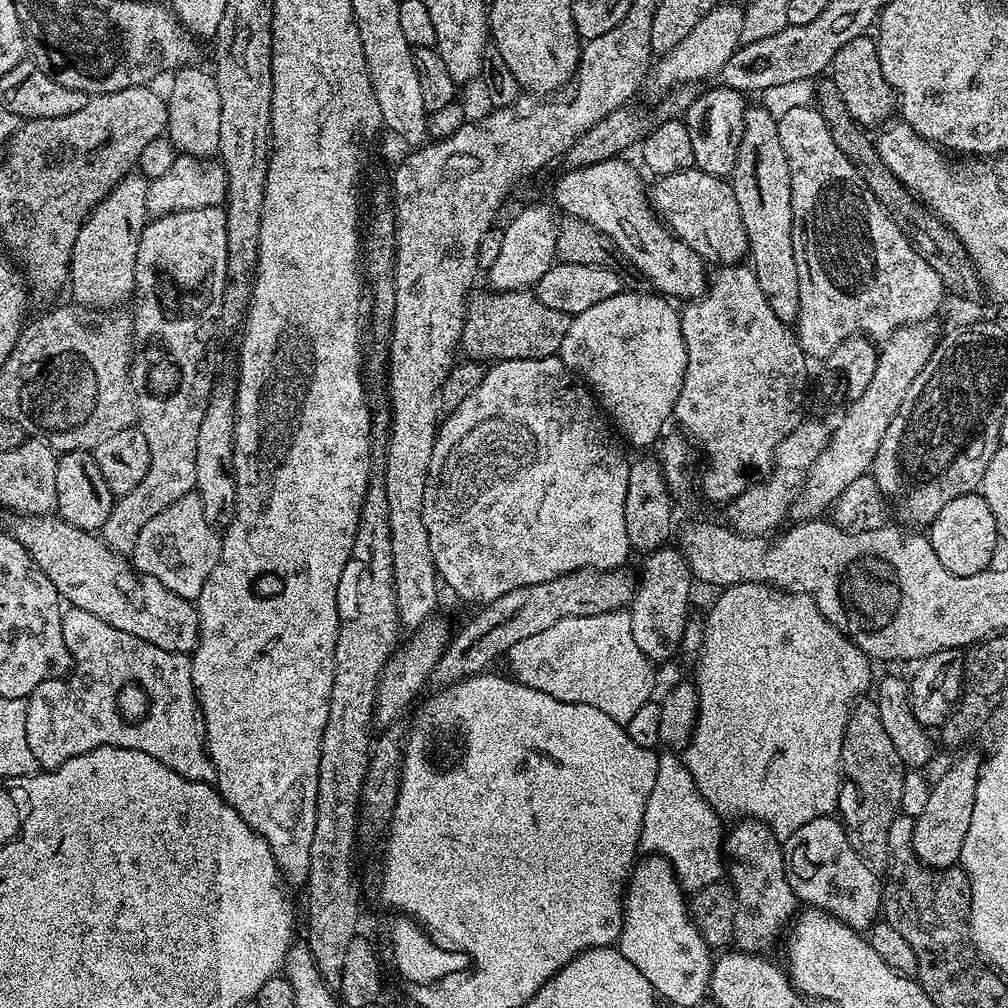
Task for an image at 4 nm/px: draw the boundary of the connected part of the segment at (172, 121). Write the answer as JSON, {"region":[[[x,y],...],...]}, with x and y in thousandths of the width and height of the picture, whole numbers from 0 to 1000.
{"region":[[[184,65],[170,72],[171,84],[165,90],[167,100],[167,140],[176,152],[210,157],[218,150],[216,125],[220,125],[220,97],[216,93],[213,74],[202,67]]]}

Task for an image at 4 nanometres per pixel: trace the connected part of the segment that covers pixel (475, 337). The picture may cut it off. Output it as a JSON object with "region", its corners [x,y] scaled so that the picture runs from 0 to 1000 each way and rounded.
{"region":[[[524,288],[483,289],[477,294],[469,293],[462,302],[456,345],[463,356],[477,359],[533,357],[555,350],[558,335],[562,335],[562,327],[565,327],[566,313],[538,304],[536,297]]]}

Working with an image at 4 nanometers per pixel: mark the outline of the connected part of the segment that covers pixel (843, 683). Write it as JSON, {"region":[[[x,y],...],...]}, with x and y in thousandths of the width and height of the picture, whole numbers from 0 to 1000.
{"region":[[[729,579],[717,584],[711,591],[714,592],[707,597],[702,612],[696,615],[698,628],[692,648],[694,656],[690,659],[690,672],[688,672],[690,688],[694,693],[694,707],[690,713],[690,724],[687,727],[686,735],[683,741],[678,743],[677,753],[688,772],[688,780],[692,780],[696,792],[700,792],[700,796],[710,805],[711,810],[753,813],[770,828],[771,833],[777,835],[786,831],[792,819],[800,819],[800,815],[813,810],[825,810],[830,805],[835,781],[833,753],[840,716],[846,699],[860,688],[857,686],[861,682],[861,686],[866,682],[867,659],[846,635],[834,629],[813,608],[809,597],[797,587],[780,587],[767,583],[765,579]]]}

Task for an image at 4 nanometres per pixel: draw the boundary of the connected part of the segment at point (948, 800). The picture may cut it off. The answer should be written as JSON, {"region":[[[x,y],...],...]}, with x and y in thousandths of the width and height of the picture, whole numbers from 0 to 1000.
{"region":[[[966,746],[958,747],[953,747],[954,750],[930,774],[915,800],[915,806],[906,814],[905,841],[910,854],[925,863],[940,863],[951,856],[953,841],[965,812],[975,753]]]}

